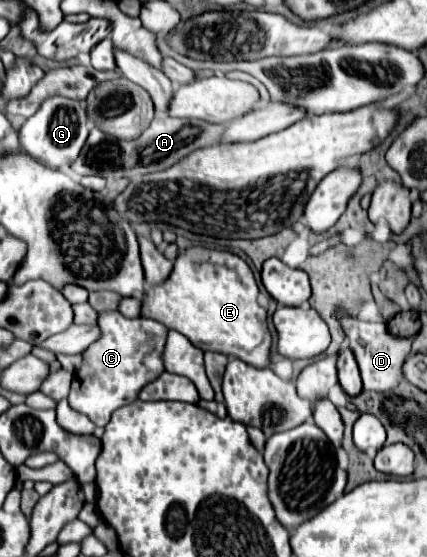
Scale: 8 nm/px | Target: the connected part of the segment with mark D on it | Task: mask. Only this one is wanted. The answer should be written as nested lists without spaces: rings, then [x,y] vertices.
[[[339,314],[339,322],[347,336],[347,344],[355,354],[363,380],[363,390],[373,390],[373,392],[393,390],[403,376],[403,362],[407,362],[411,354],[411,342],[405,338],[391,336],[387,332],[385,322],[363,322],[359,318],[347,318],[347,314]]]

